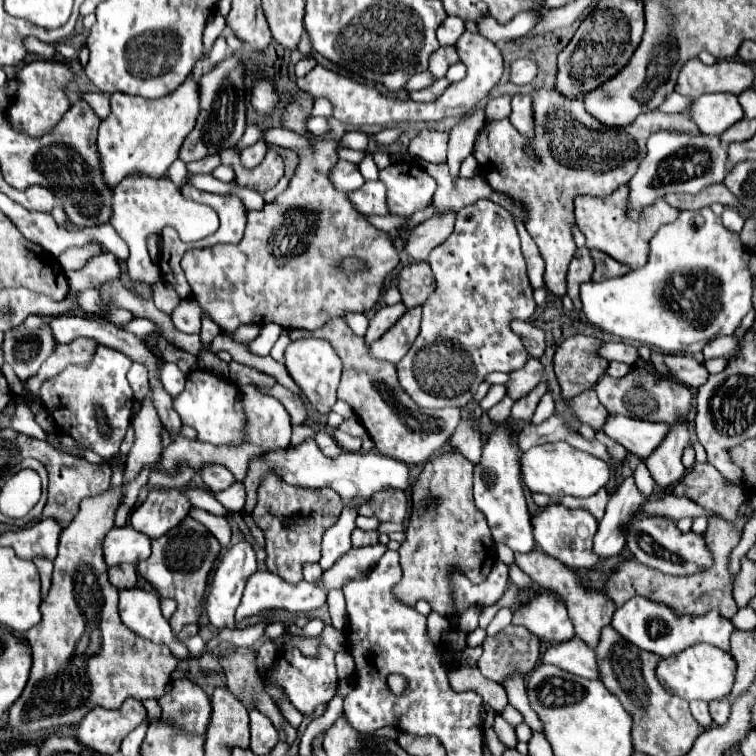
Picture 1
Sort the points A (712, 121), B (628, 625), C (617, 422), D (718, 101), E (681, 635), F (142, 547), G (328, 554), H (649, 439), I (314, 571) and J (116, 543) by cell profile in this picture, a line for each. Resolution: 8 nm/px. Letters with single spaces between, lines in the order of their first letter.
A D
B E
C H
F J
G
I

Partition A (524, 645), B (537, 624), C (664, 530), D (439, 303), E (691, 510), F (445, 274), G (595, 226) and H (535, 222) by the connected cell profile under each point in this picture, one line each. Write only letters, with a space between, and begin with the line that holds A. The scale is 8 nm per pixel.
A
B
C
D F
E
G
H

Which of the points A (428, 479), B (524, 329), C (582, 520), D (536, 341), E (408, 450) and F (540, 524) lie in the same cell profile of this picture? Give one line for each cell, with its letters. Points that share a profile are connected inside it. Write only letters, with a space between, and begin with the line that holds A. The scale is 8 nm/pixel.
A
B D
C F
E

